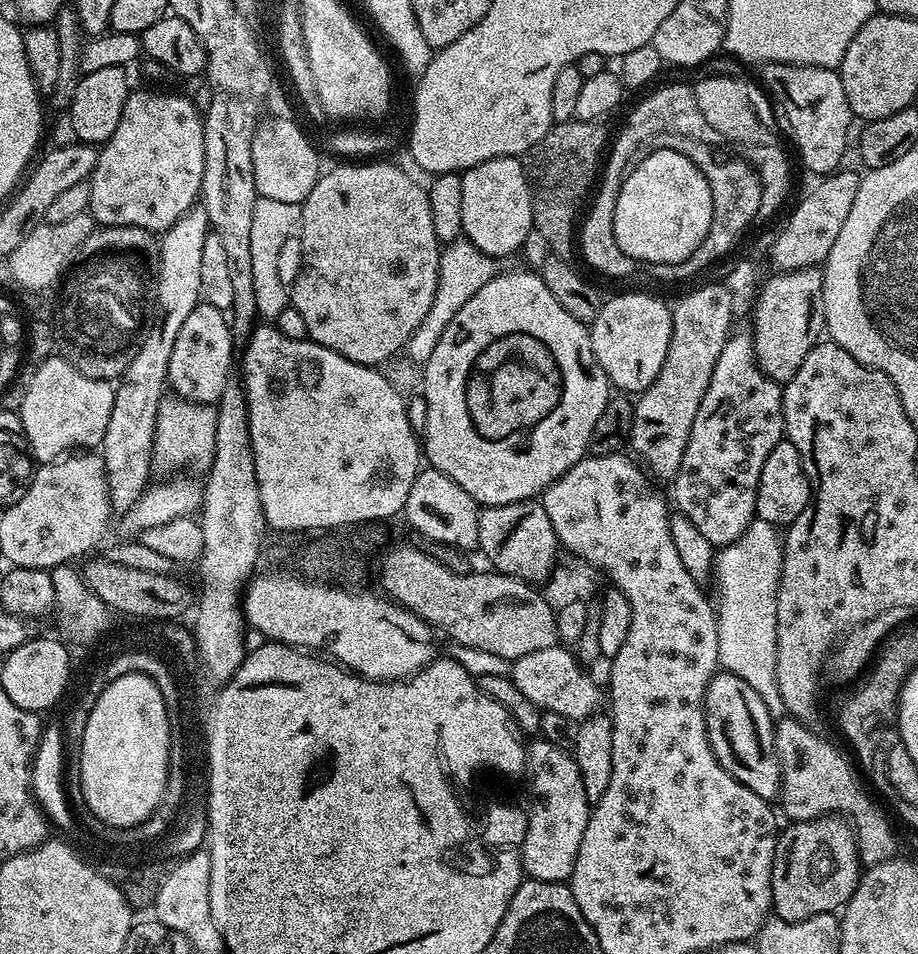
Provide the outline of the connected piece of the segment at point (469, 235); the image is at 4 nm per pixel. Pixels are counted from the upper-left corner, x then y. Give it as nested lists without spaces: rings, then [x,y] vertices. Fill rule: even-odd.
[[[515,156],[490,158],[473,168],[463,169],[463,235],[482,254],[493,258],[512,256],[534,232],[532,223],[532,185],[524,171],[523,159]]]

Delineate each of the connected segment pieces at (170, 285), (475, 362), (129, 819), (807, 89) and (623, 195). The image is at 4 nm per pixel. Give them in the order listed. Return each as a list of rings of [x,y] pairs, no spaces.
[[[203,203],[192,205],[174,226],[170,226],[159,237],[160,253],[156,259],[156,313],[152,325],[147,325],[140,341],[138,354],[126,366],[115,385],[114,410],[110,410],[110,422],[106,434],[98,446],[98,454],[104,460],[108,496],[113,511],[123,514],[149,487],[148,475],[153,475],[152,442],[156,429],[158,406],[164,398],[168,384],[170,354],[174,354],[174,341],[182,322],[202,303],[200,296],[202,248],[210,233],[208,215]]]
[[[501,271],[474,298],[450,318],[450,326],[442,330],[442,338],[434,346],[434,354],[422,366],[424,372],[424,432],[422,428],[422,456],[431,467],[437,468],[446,478],[454,478],[470,498],[474,498],[477,505],[509,504],[523,500],[535,500],[547,490],[555,480],[562,478],[566,470],[570,470],[576,463],[584,459],[589,451],[591,435],[602,410],[610,397],[608,375],[596,360],[592,349],[592,337],[585,325],[579,324],[562,305],[550,294],[546,282],[541,278],[539,271],[532,272],[504,272]]]
[[[137,672],[114,678],[90,710],[81,742],[81,788],[89,811],[114,828],[134,828],[160,804],[167,784],[171,726],[158,686]]]
[[[765,64],[762,72],[763,87],[782,113],[783,123],[784,120],[788,123],[801,162],[816,178],[837,171],[841,167],[840,159],[848,148],[848,127],[854,123],[850,102],[846,102],[846,90],[842,90],[839,71],[805,64]]]
[[[658,150],[624,178],[614,206],[614,238],[641,265],[681,263],[702,245],[711,220],[710,186],[702,170],[674,150]]]

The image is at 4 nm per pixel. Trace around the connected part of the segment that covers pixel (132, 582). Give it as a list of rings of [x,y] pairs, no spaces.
[[[88,558],[83,561],[82,567],[83,581],[87,584],[89,590],[107,605],[113,613],[121,612],[124,616],[137,616],[136,620],[140,622],[151,621],[175,621],[176,616],[180,616],[193,603],[194,596],[188,593],[188,588],[180,580],[175,580],[175,575],[166,572],[151,572],[150,570],[134,570],[130,566],[122,566],[118,562],[107,558],[101,560],[92,560]]]

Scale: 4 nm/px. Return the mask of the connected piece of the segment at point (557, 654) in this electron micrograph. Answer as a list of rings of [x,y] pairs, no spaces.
[[[562,644],[523,655],[510,666],[512,681],[530,702],[543,711],[562,714],[572,722],[586,720],[601,709],[603,689],[587,672],[575,653]]]

